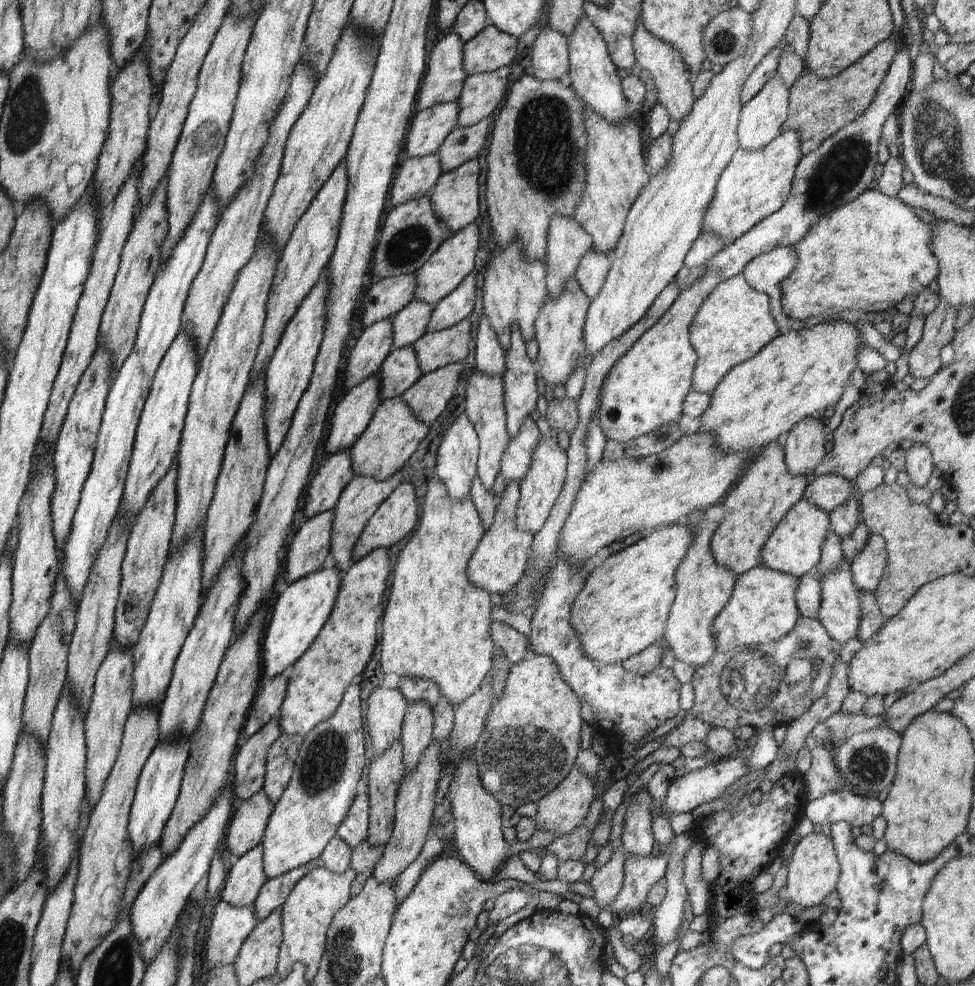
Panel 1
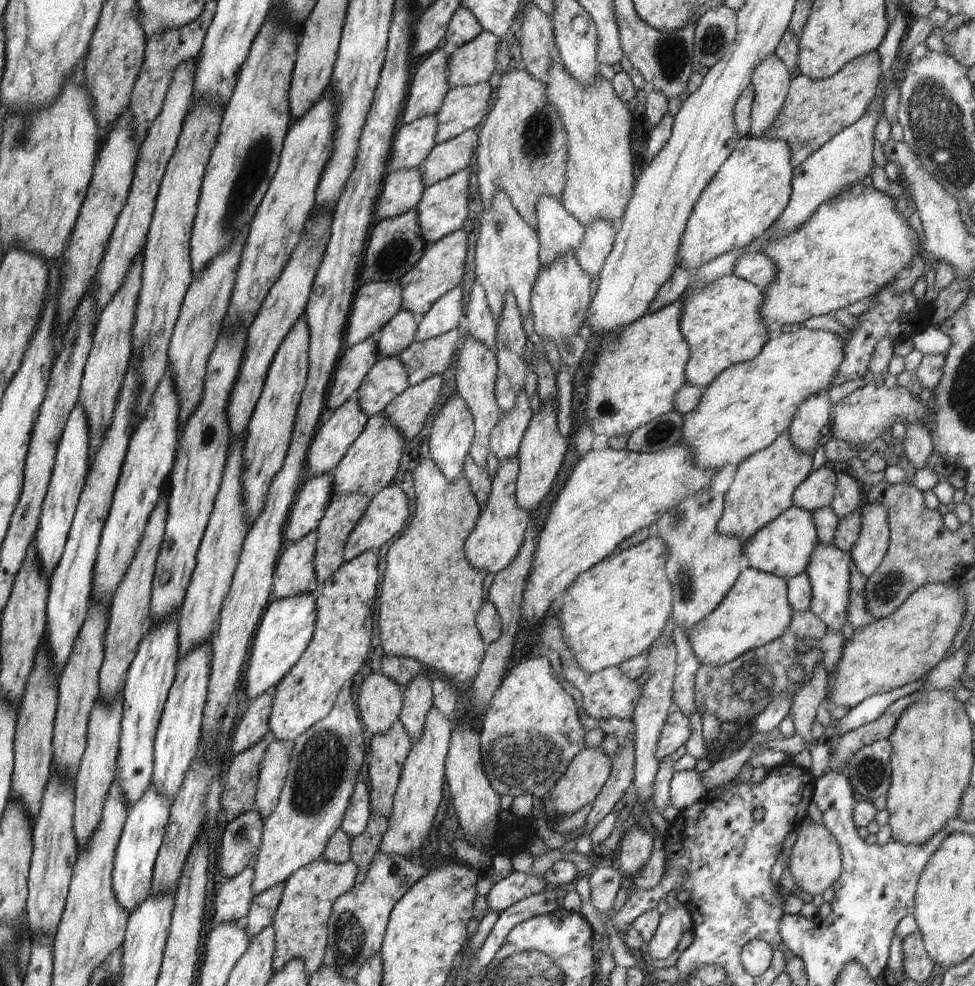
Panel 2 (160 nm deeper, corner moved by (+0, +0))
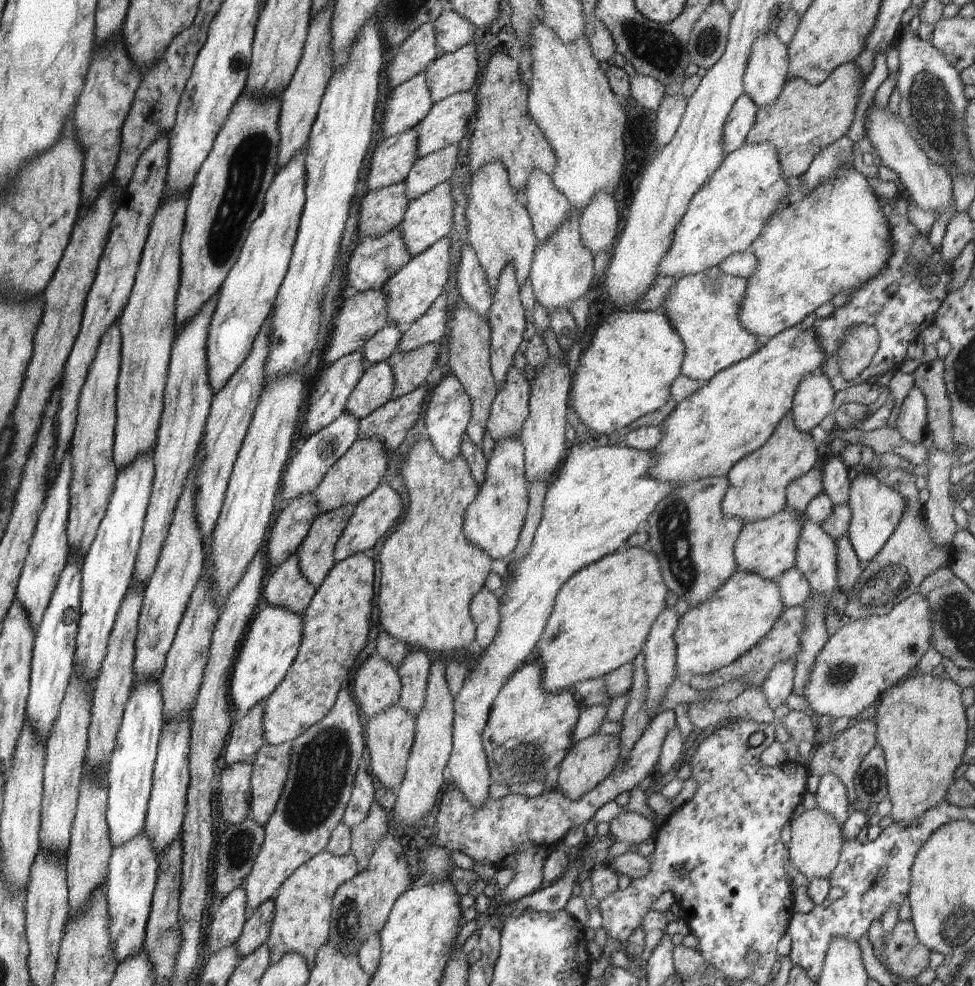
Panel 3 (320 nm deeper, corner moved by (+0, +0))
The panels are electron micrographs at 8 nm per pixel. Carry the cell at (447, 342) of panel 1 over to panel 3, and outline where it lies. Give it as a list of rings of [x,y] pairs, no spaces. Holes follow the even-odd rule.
[[[430,343],[408,352],[394,352],[387,358],[386,362],[391,366],[395,380],[392,399],[400,398],[432,382],[436,376],[434,368],[440,345]]]

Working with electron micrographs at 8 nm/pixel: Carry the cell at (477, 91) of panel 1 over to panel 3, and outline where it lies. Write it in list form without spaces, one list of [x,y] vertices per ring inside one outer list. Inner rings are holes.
[[[475,90],[456,93],[434,103],[417,126],[417,160],[450,145],[457,145],[467,133],[470,116],[477,114],[477,103]]]

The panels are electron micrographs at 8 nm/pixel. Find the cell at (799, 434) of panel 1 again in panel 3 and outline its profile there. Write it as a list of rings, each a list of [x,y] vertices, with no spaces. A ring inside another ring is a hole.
[[[821,368],[810,372],[810,374],[803,376],[801,383],[796,387],[796,392],[793,396],[793,403],[791,413],[797,429],[802,432],[810,433],[812,428],[818,424],[825,424],[829,420],[828,413],[832,410],[832,402],[834,402],[835,390],[831,385],[828,377],[823,374]]]

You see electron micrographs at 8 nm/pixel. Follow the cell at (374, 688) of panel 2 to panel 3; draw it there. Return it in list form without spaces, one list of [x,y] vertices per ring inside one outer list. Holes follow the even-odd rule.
[[[378,653],[370,655],[356,670],[351,687],[360,712],[367,719],[385,708],[398,705],[401,697],[401,682],[389,662]]]

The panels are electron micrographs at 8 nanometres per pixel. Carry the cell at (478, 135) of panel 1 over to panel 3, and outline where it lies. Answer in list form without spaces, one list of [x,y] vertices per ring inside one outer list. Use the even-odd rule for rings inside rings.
[[[450,145],[419,158],[403,182],[407,199],[411,201],[424,196],[437,184],[448,181],[455,171],[457,152],[457,145]]]

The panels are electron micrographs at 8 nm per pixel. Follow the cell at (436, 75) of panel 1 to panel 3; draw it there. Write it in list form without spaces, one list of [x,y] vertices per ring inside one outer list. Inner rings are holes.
[[[424,73],[393,88],[383,106],[381,136],[387,139],[417,127],[433,104]]]

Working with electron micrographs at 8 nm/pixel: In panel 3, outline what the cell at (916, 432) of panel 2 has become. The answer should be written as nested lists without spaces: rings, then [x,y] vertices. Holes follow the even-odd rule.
[[[912,387],[899,406],[894,425],[908,442],[922,443],[928,436],[927,414],[924,393],[919,388]]]

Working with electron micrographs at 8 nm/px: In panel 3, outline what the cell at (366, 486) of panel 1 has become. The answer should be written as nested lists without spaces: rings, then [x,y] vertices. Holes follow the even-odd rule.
[[[344,505],[320,514],[297,548],[299,569],[310,584],[318,588],[335,565],[335,544],[346,528],[356,505]]]

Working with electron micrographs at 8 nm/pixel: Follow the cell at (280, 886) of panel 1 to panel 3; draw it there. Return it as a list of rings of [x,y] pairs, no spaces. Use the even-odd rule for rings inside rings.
[[[273,898],[261,904],[248,915],[241,935],[235,942],[235,949],[240,957],[252,954],[260,945],[267,942],[274,915],[275,902]]]

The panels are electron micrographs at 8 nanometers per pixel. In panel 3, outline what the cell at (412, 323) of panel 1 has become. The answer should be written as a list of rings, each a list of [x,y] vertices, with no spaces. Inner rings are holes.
[[[385,325],[374,336],[371,336],[360,351],[365,364],[378,364],[386,361],[390,355],[394,354],[398,343],[402,338],[404,327],[398,325]]]

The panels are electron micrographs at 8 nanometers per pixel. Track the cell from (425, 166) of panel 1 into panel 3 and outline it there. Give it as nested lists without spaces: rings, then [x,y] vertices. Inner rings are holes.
[[[398,183],[389,187],[370,191],[360,201],[357,230],[359,238],[380,238],[401,222],[408,203],[406,185]]]

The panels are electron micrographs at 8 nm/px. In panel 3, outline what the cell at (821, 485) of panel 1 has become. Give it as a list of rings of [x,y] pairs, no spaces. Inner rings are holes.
[[[812,468],[802,476],[793,480],[786,487],[788,507],[798,512],[804,512],[812,498],[823,491],[822,471]]]

